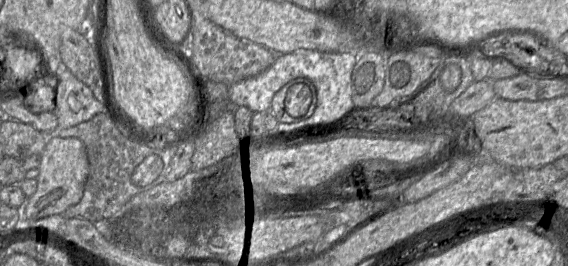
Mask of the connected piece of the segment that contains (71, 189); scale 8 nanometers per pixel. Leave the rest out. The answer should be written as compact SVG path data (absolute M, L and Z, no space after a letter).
M47 135L45 148L40 154L40 164L38 167L37 189L34 195L26 198L21 207L21 223L35 221L47 216L62 214L64 211L77 204L82 196L89 173L89 163L85 145L78 138L60 138L57 135Z

